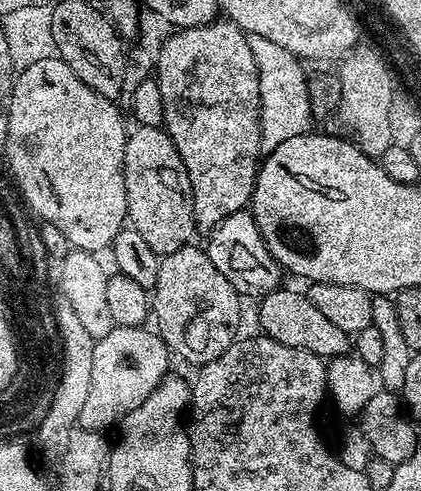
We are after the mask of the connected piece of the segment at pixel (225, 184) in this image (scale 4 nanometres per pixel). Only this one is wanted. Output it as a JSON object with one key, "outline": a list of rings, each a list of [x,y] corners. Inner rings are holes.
{"outline":[[[218,19],[209,25],[200,25],[190,29],[177,29],[161,45],[161,50],[155,53],[155,80],[159,83],[159,91],[163,94],[163,111],[165,112],[166,133],[175,143],[175,151],[179,151],[179,159],[183,159],[183,167],[187,167],[187,175],[191,179],[191,191],[193,192],[193,214],[198,230],[211,231],[216,225],[220,225],[227,215],[235,215],[235,211],[246,208],[253,200],[253,183],[257,180],[259,158],[262,156],[260,145],[260,79],[255,58],[251,55],[251,46],[245,38],[244,31],[234,21]]]}

